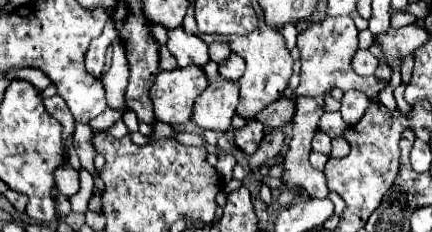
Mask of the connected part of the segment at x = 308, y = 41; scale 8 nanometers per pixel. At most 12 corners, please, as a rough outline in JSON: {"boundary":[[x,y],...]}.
{"boundary":[[327,16],[297,38],[295,96],[332,88],[375,98],[385,84],[351,68],[359,30]]}

